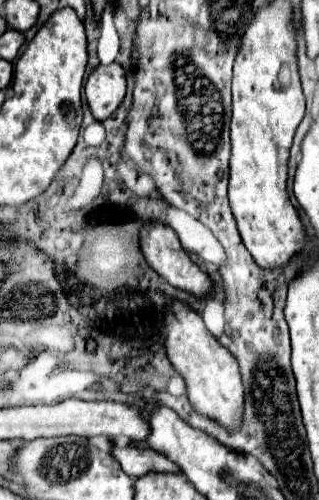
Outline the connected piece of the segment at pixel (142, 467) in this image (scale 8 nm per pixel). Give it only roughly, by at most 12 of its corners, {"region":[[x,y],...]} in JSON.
{"region":[[112,446],[120,468],[140,478],[148,472],[178,472],[152,448]]}

